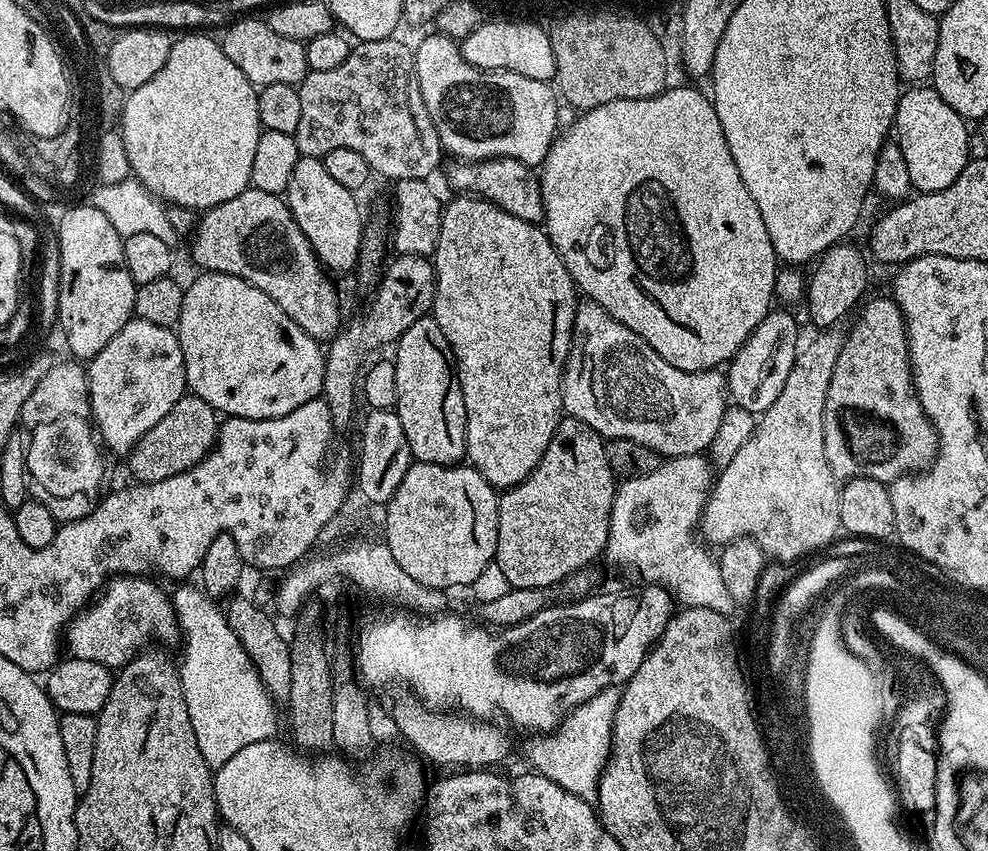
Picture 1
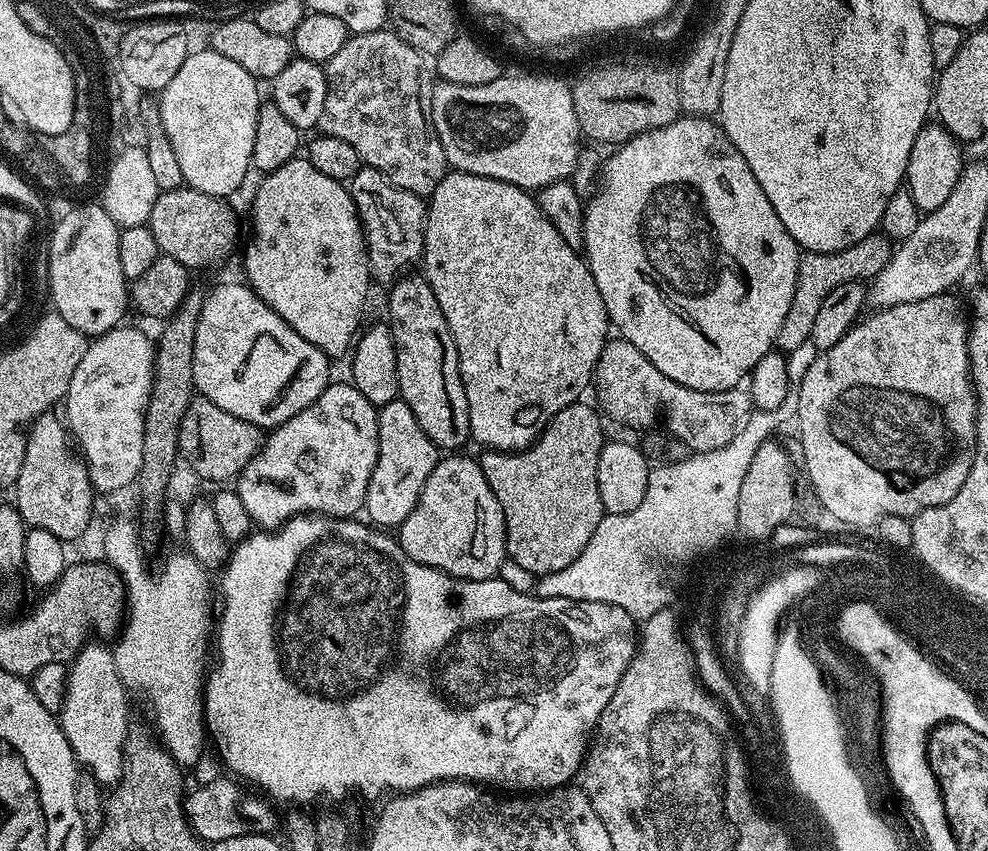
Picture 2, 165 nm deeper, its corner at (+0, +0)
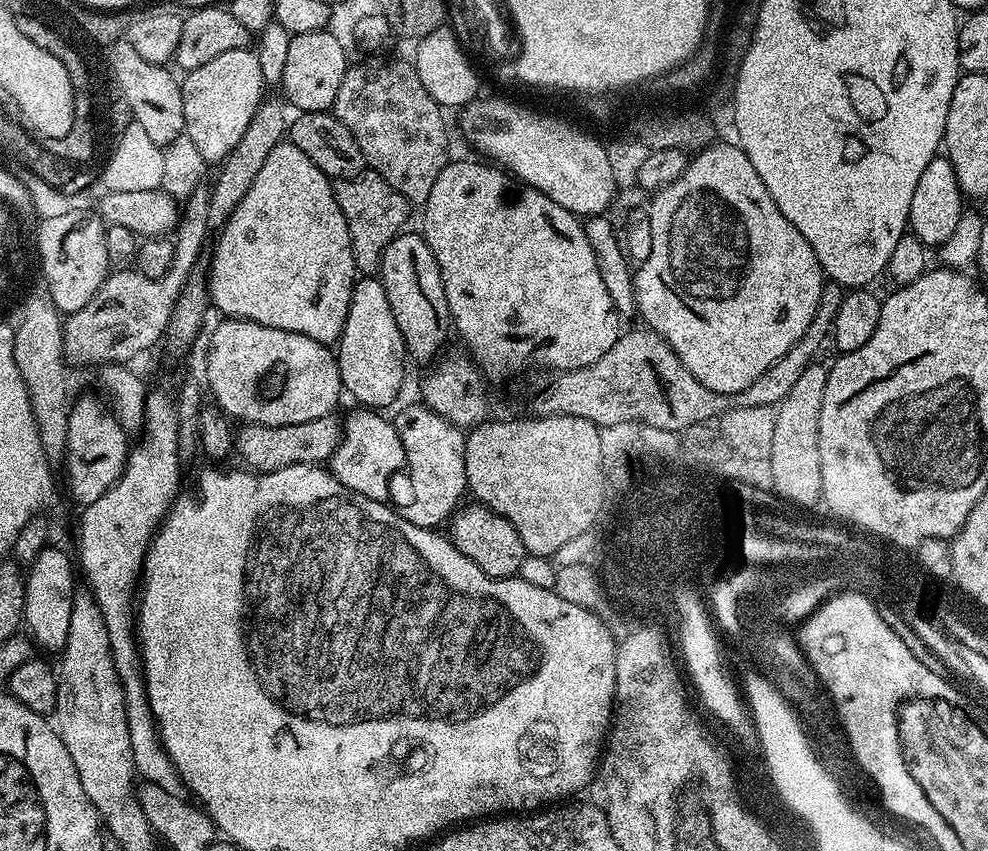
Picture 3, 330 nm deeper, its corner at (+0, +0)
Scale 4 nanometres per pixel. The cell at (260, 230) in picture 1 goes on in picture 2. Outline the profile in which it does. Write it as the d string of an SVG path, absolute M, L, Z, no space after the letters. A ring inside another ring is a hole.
M187 186L172 189L169 192L161 191L153 202L153 210L150 211L147 226L154 234L161 253L174 258L174 262L182 262L182 266L186 266L190 270L212 268L215 264L222 263L235 250L236 239L240 236L240 224L236 221L236 216L232 213L228 202L210 194L202 194Z

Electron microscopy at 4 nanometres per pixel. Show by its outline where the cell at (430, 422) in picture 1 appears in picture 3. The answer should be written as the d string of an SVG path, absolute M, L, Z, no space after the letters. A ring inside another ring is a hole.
M405 230L395 236L382 254L378 279L384 283L390 310L394 310L394 322L402 330L407 355L411 359L413 356L416 360L431 361L448 340L450 317L440 267L423 235L415 236L411 230Z

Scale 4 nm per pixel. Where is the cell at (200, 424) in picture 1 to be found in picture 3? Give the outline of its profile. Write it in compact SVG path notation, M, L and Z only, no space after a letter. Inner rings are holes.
M333 414L314 418L310 422L290 426L266 426L265 424L244 424L238 432L238 452L249 469L257 472L273 472L291 464L323 465L331 459L340 444L342 420Z

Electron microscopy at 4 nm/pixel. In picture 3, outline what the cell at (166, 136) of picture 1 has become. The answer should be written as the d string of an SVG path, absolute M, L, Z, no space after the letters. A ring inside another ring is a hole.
M247 47L218 54L214 62L206 62L206 66L198 66L198 70L187 73L183 77L182 87L187 136L193 140L205 162L223 161L230 150L238 146L238 138L246 134L250 118L262 103L260 91L265 91L266 85L255 51Z

